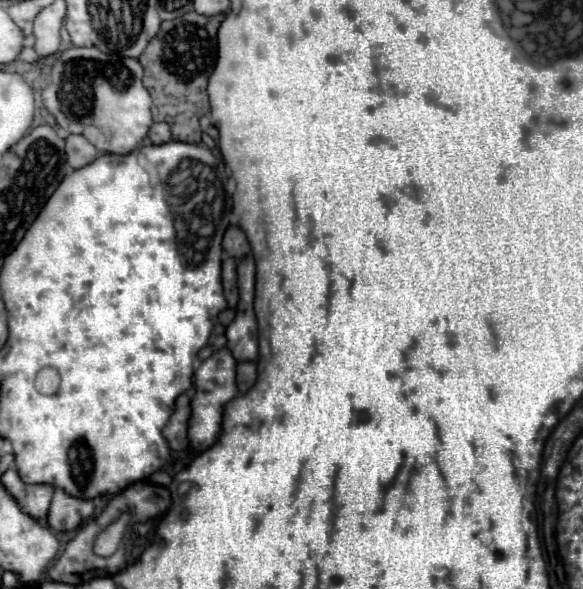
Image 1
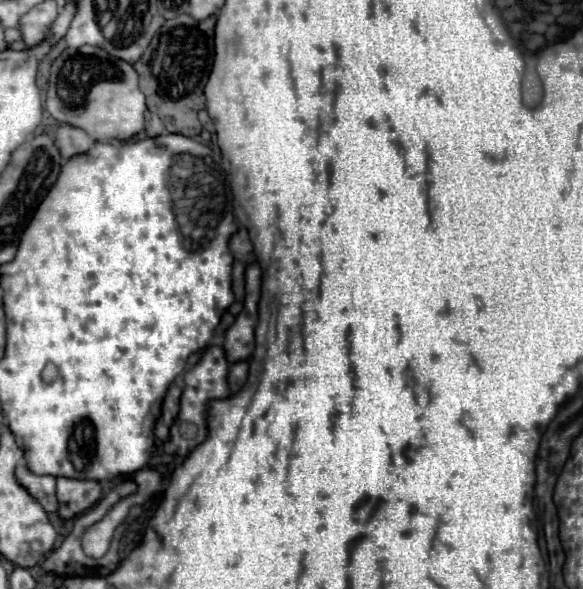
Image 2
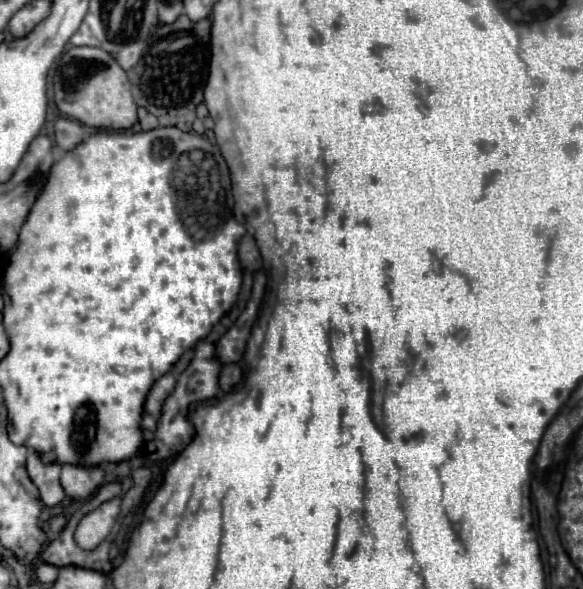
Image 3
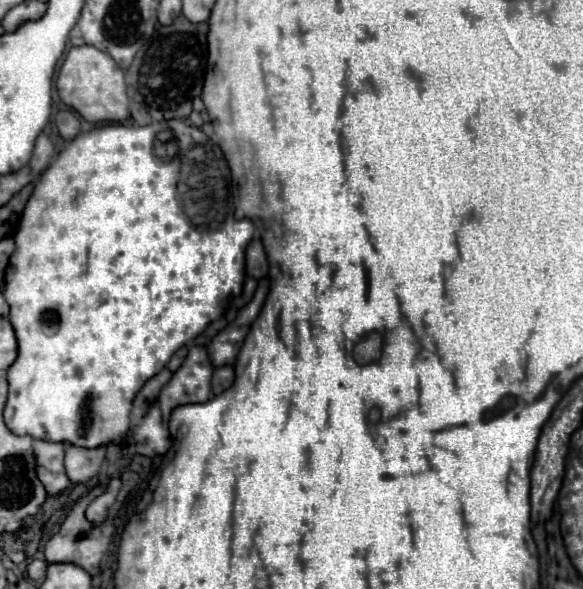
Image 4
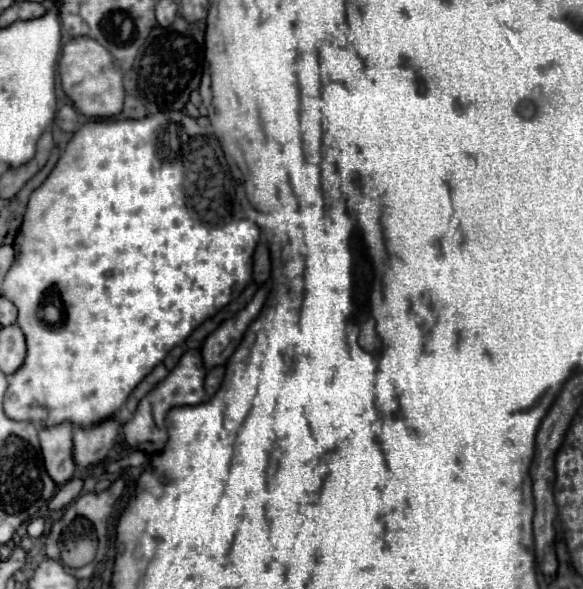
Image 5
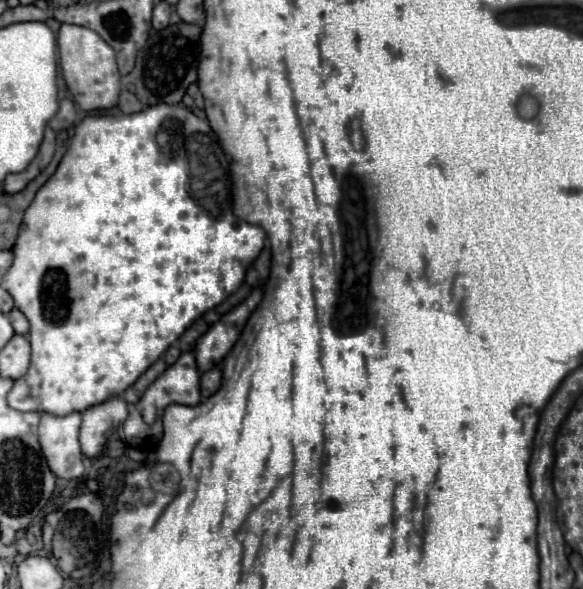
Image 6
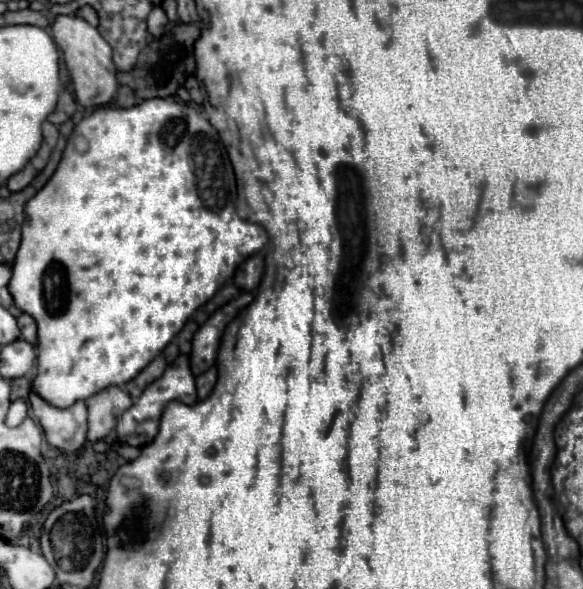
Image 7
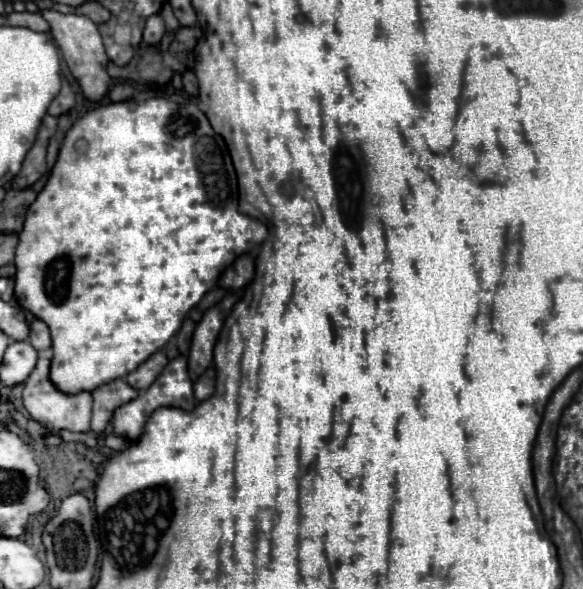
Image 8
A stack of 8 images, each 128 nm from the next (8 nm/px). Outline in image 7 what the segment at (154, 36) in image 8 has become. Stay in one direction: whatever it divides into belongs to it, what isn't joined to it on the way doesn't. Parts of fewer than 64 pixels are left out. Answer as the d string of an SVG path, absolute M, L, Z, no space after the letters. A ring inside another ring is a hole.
M156 6L156 8L150 12L150 16L148 16L148 32L150 32L152 36L160 36L160 34L164 32L166 22L168 22L166 12L164 12L160 6Z

